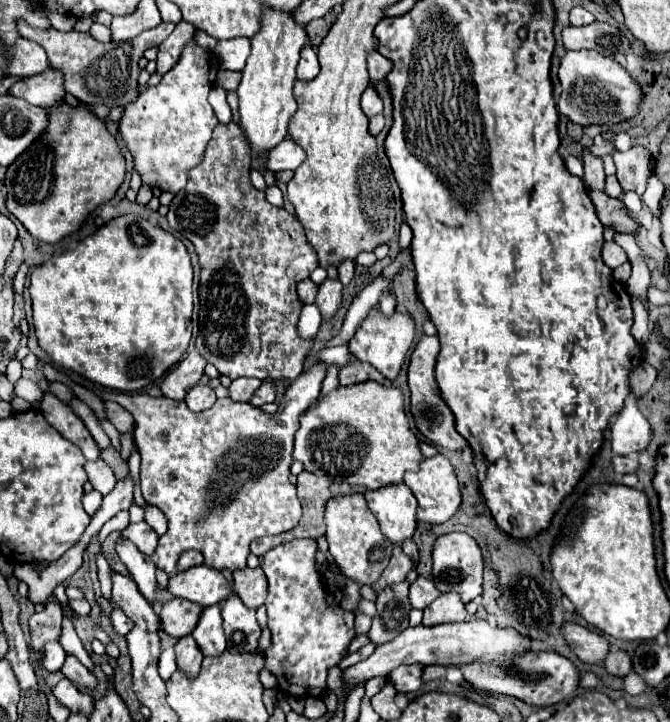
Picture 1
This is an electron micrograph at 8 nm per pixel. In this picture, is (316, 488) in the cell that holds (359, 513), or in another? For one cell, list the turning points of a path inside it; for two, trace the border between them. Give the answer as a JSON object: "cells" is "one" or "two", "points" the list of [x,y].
{"cells":"two","points":[[326,536],[326,523],[324,518],[326,504],[331,499],[334,499],[335,497],[341,495],[355,493],[364,495]]}

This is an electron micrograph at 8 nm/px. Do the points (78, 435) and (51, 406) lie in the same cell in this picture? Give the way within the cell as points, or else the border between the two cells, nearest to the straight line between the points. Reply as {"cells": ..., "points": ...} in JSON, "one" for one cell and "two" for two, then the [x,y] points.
{"cells":"one","points":[[71,434]]}

